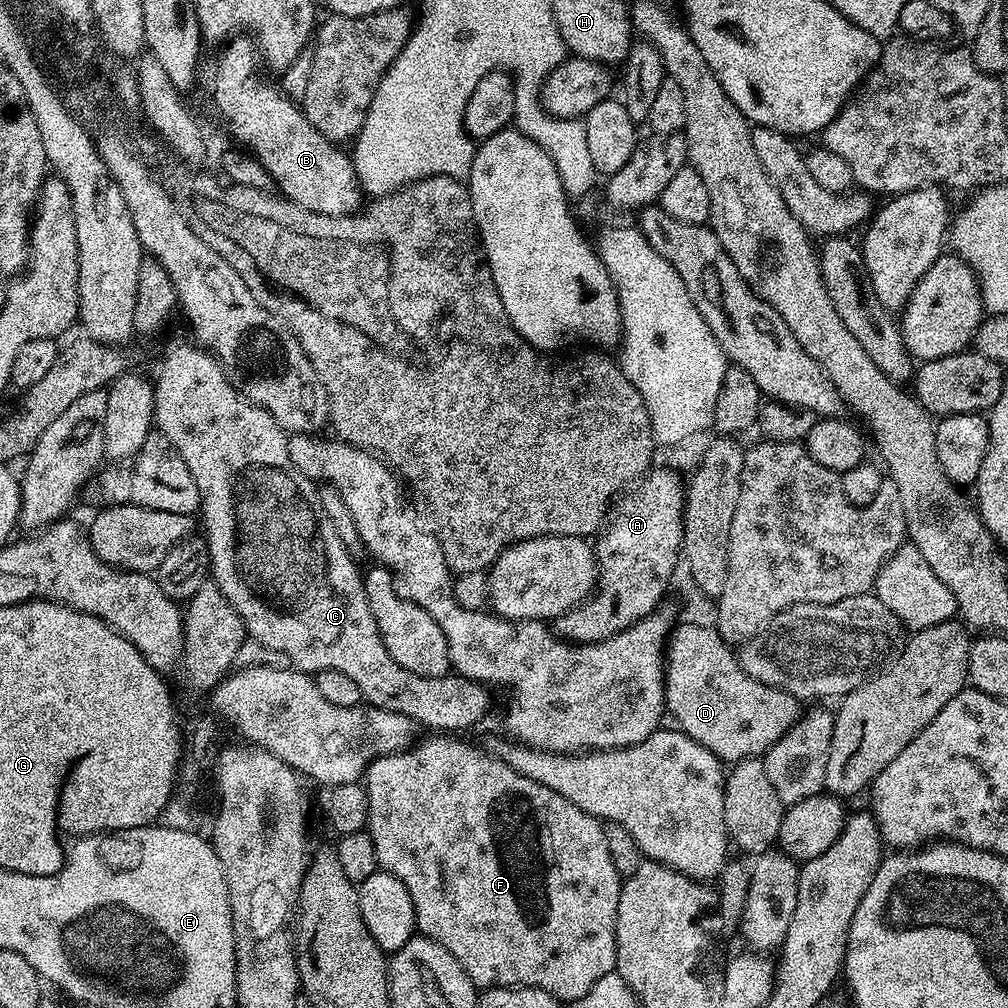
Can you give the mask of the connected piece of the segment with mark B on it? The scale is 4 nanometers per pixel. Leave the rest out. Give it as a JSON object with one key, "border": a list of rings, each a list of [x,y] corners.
{"border":[[[225,45],[212,72],[212,104],[228,120],[228,128],[237,140],[268,171],[269,181],[277,184],[279,195],[311,212],[331,216],[349,216],[362,207],[360,180],[351,155],[343,147],[327,140],[304,117],[301,105],[284,95],[275,83],[262,80],[252,71],[258,58],[248,46]]]}

